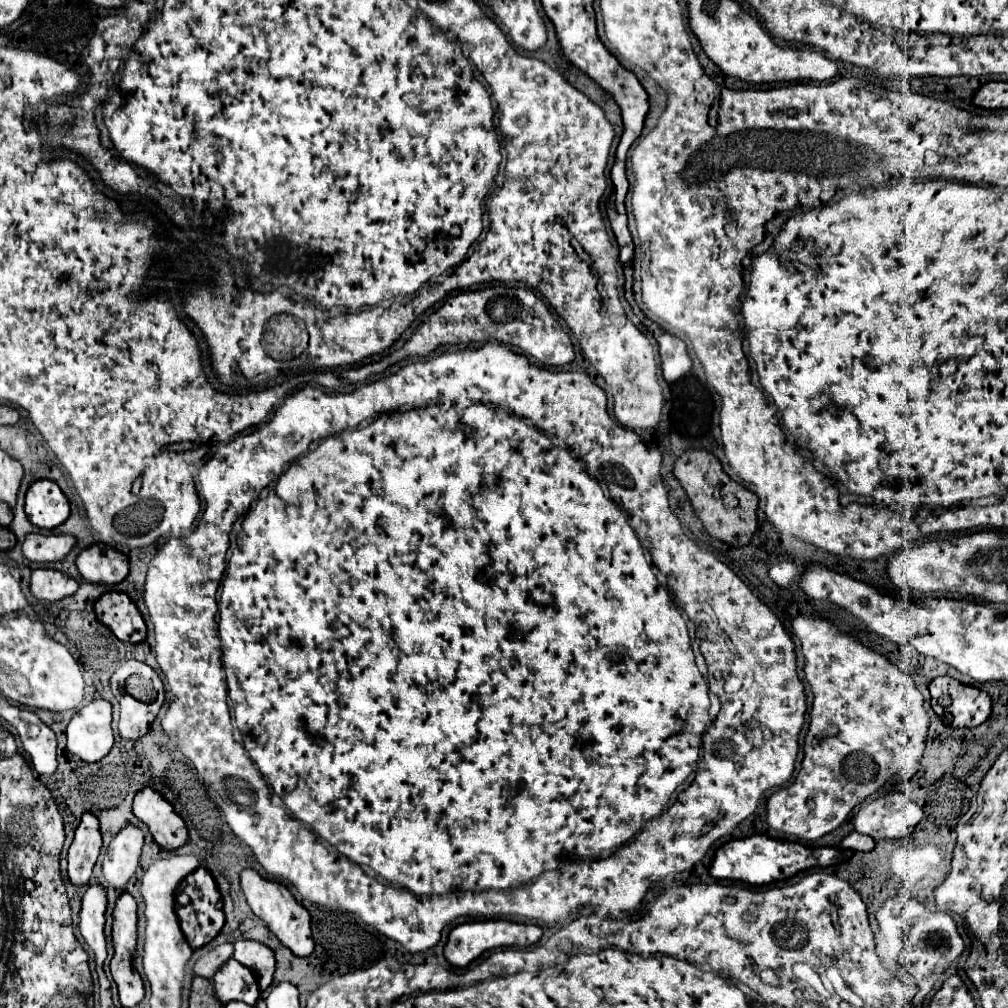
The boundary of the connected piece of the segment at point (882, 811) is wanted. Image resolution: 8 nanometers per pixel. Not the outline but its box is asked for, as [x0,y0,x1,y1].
[855,792,923,840]

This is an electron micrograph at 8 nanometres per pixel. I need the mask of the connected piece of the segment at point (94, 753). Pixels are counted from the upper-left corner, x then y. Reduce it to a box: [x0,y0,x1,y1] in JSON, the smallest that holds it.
[67,700,113,762]

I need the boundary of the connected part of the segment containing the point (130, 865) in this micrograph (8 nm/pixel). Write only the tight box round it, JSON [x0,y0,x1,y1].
[103,826,145,888]

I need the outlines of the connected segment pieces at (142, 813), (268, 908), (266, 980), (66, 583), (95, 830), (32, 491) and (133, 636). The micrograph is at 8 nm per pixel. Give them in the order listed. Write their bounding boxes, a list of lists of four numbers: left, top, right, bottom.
[[133,788,189,850],[241,868,313,956],[235,940,275,990],[31,568,79,600],[69,812,101,884],[25,480,69,528],[95,592,147,642]]

